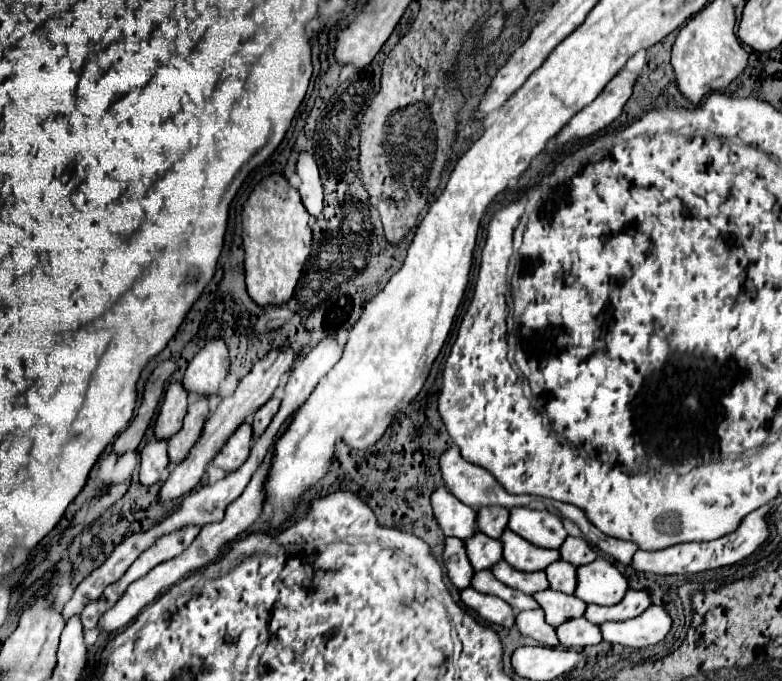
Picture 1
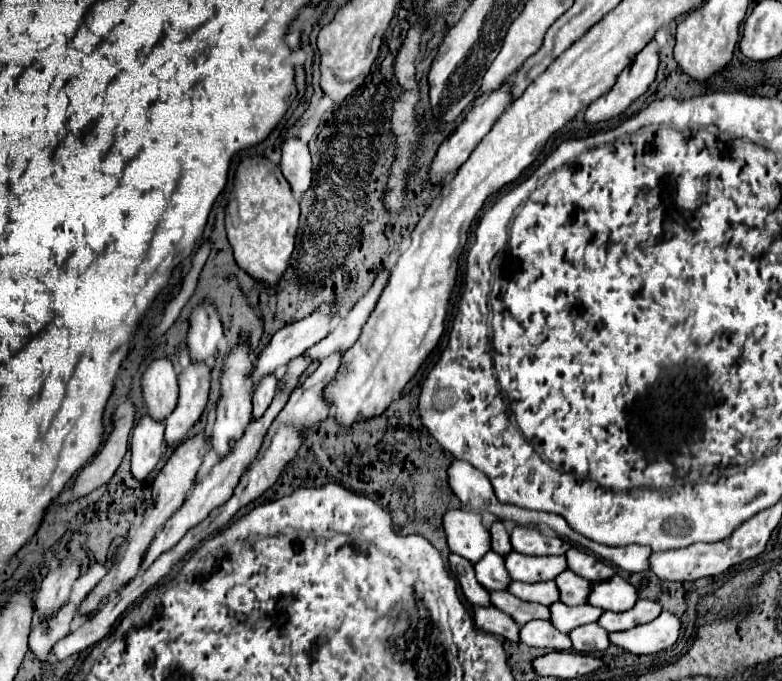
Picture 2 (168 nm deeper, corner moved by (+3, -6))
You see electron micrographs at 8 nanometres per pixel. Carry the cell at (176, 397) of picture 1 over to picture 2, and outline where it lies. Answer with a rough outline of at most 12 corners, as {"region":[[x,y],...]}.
{"region":[[168,358],[142,374],[148,414],[164,420],[176,408],[178,376]]}

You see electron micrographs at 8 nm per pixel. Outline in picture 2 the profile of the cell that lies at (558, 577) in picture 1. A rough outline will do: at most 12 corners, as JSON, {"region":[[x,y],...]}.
{"region":[[562,572],[556,578],[562,602],[580,606],[588,602],[592,582]]}

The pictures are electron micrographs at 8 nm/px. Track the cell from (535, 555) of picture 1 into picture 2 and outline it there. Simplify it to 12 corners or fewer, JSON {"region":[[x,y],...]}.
{"region":[[564,556],[504,560],[512,580],[556,580],[568,568]]}

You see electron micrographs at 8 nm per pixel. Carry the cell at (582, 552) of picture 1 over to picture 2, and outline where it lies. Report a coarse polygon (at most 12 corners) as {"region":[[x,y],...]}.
{"region":[[578,548],[566,552],[568,568],[592,582],[616,572],[594,554]]}

